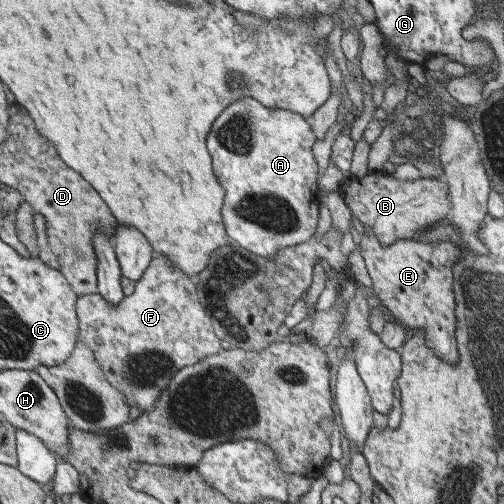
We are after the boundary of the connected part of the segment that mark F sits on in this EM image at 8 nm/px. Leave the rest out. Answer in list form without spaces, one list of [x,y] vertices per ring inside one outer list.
[[[155,254],[141,278],[135,281],[134,291],[116,305],[107,302],[100,294],[76,297],[76,317],[79,319],[77,339],[93,351],[104,377],[124,394],[126,402],[143,412],[152,408],[180,369],[221,351],[220,340],[215,336],[209,316],[199,300],[195,300],[198,294],[195,294],[195,286],[189,277],[163,255]]]

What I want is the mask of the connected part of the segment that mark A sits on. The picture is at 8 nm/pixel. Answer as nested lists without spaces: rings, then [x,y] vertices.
[[[241,98],[237,102],[233,102],[233,106],[229,106],[229,110],[225,110],[225,114],[219,114],[217,120],[213,122],[211,126],[211,132],[207,136],[207,150],[211,154],[211,160],[213,160],[213,174],[217,178],[217,182],[221,186],[225,186],[225,200],[223,200],[223,208],[221,208],[221,216],[223,216],[224,231],[231,243],[235,243],[240,247],[243,247],[246,251],[260,256],[264,259],[271,259],[280,249],[285,247],[303,243],[303,240],[311,240],[311,234],[315,230],[315,226],[318,226],[317,222],[317,165],[313,160],[313,154],[311,154],[311,144],[315,142],[314,132],[309,130],[309,124],[303,120],[303,117],[297,115],[291,111],[285,111],[280,109],[273,109],[262,106],[252,98]]]

